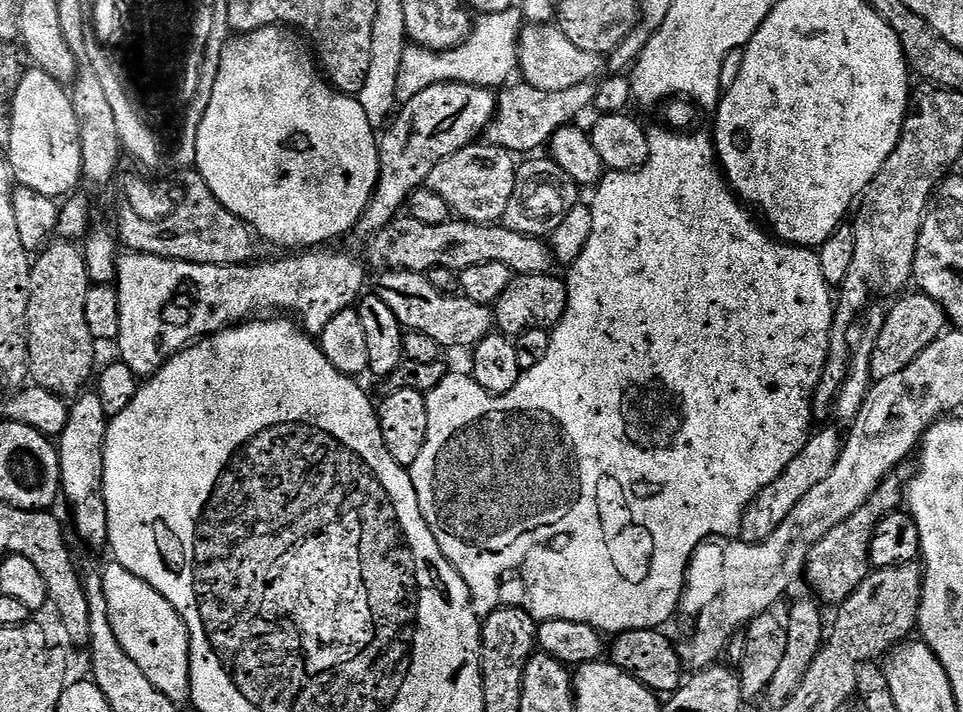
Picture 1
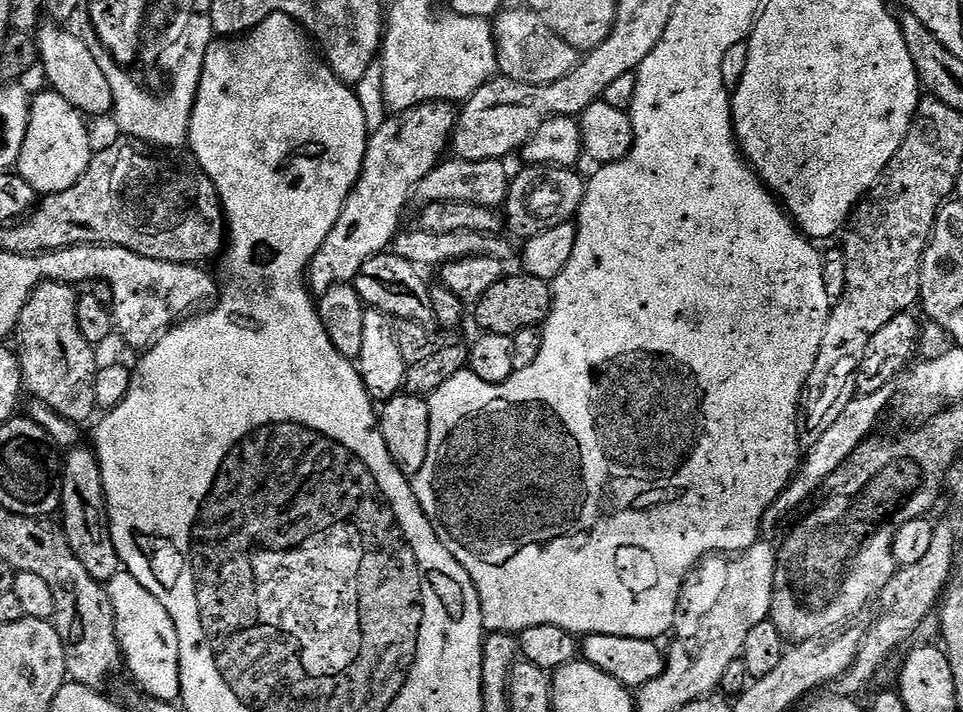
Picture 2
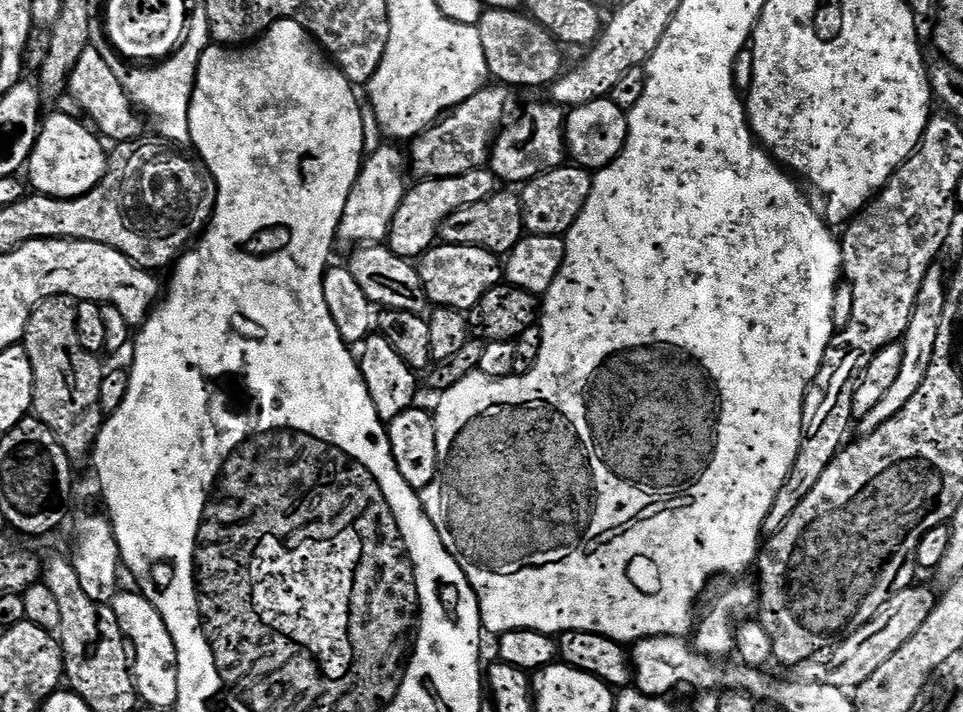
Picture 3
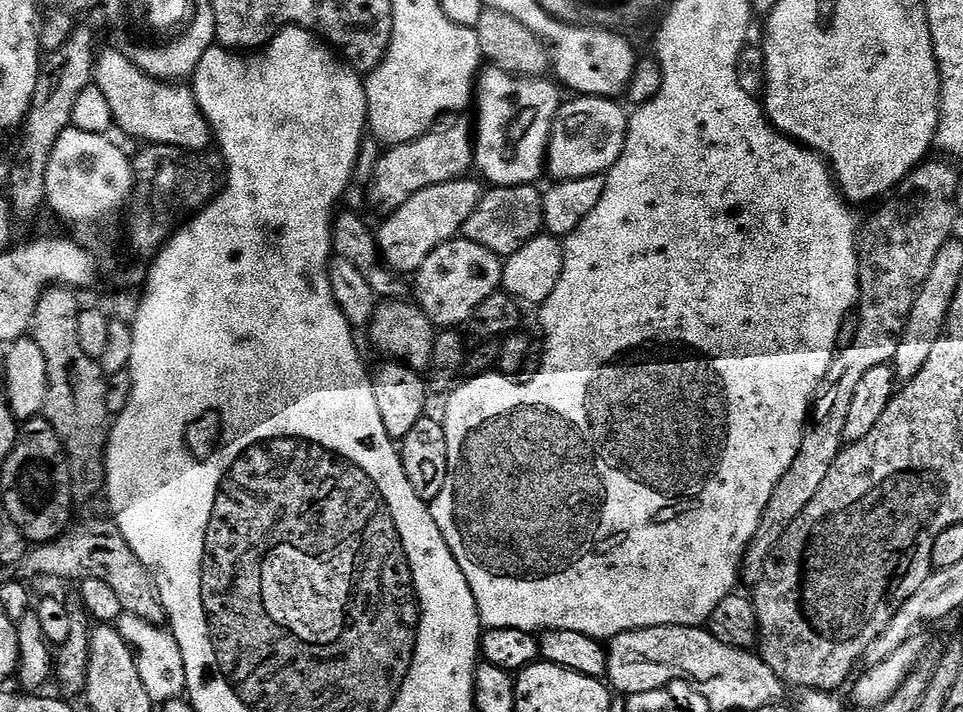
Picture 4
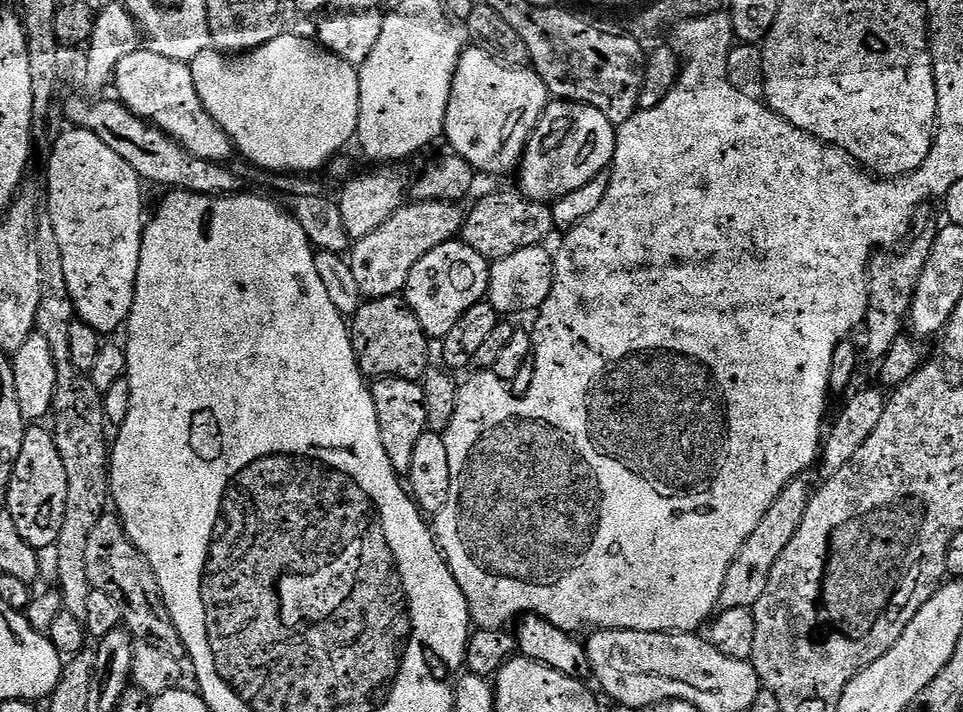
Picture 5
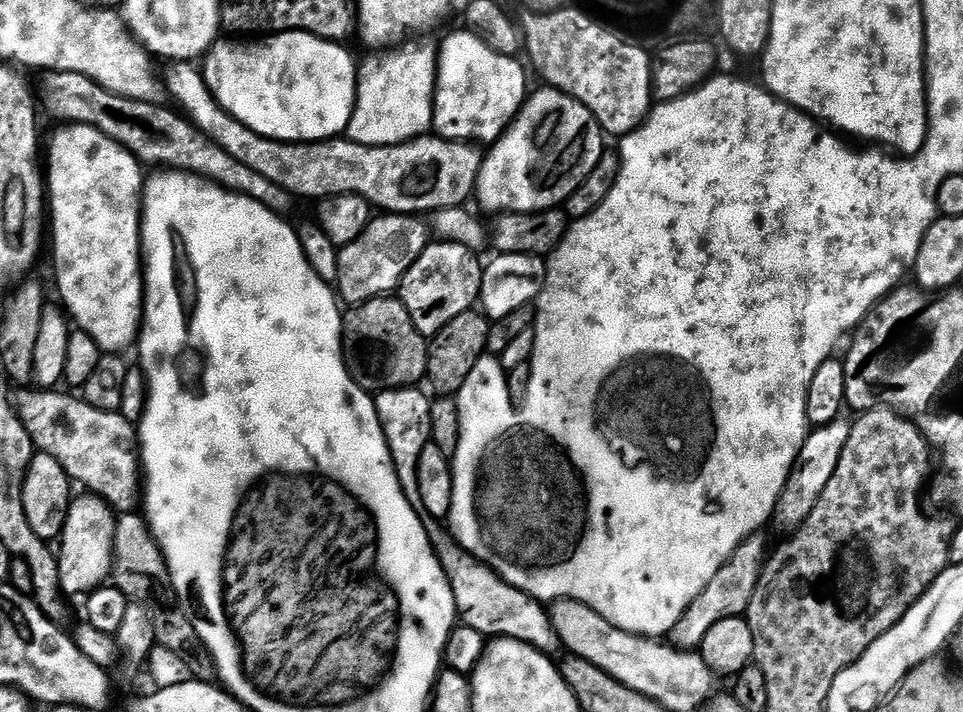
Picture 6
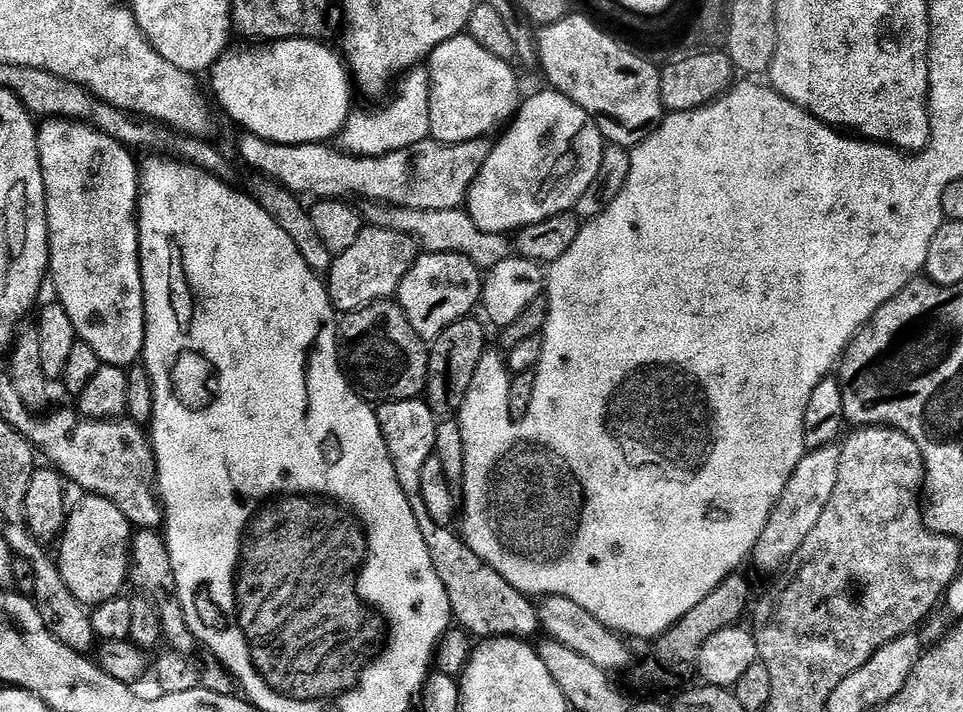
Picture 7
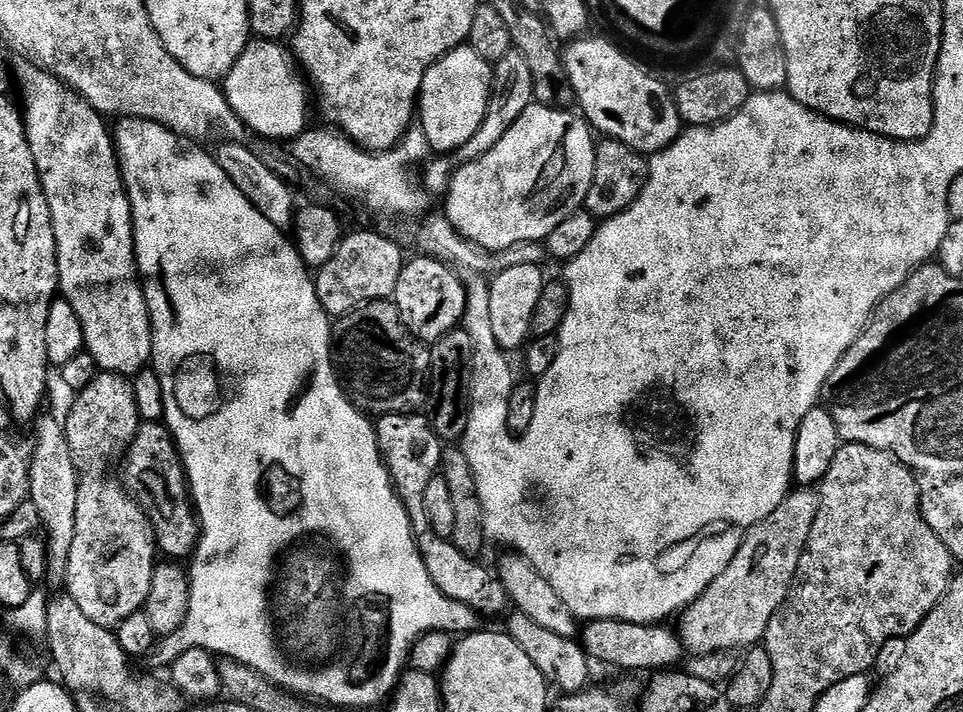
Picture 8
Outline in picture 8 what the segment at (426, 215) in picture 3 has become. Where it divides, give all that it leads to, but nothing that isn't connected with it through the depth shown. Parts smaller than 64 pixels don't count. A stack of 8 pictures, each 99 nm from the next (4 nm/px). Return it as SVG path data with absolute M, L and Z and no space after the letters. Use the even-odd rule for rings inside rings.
M349 231L340 241L334 258L330 258L330 262L315 273L318 302L322 302L329 317L339 318L363 304L395 297L398 278L405 263L406 255L390 237L380 232Z

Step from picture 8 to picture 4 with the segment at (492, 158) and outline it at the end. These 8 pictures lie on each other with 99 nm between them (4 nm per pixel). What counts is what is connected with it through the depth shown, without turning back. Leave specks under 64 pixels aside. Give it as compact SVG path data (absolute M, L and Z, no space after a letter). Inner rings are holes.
M576 96L569 104L568 101L561 103L552 123L546 157L546 172L549 177L552 175L553 181L599 176L607 173L608 169L614 166L614 162L618 162L626 142L629 113L623 112L616 104L619 103L615 99L606 96Z

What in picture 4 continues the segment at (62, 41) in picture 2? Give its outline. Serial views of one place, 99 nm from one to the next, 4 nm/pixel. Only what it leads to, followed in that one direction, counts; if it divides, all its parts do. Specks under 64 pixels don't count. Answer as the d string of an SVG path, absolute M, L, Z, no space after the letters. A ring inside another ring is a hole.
M108 46L96 58L94 84L106 96L110 104L112 123L128 136L144 140L145 145L165 144L183 148L193 154L203 153L203 148L213 143L208 120L196 102L196 93L180 82L156 80L146 75L134 63L128 61L114 46Z

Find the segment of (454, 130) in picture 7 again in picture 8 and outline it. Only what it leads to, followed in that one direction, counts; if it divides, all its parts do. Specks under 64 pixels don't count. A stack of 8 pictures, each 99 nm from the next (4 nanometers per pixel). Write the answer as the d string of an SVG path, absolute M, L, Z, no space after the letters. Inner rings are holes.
M471 46L447 52L424 75L418 101L418 127L426 134L429 149L436 154L455 154L486 118L492 93L493 65L487 64Z

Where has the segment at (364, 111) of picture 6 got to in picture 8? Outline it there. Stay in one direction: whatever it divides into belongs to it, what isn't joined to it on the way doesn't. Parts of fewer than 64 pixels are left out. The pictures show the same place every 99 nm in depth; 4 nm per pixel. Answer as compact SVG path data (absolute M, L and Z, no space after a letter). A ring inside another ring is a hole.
M331 126L323 127L305 130L291 141L290 156L299 167L301 164L306 171L325 180L334 191L357 200L366 211L373 212L376 216L412 220L415 216L423 217L429 211L429 192L419 179L412 180L412 164L423 165L430 156L426 134L421 128L409 128L407 134L391 150L375 153L360 148L343 132Z

